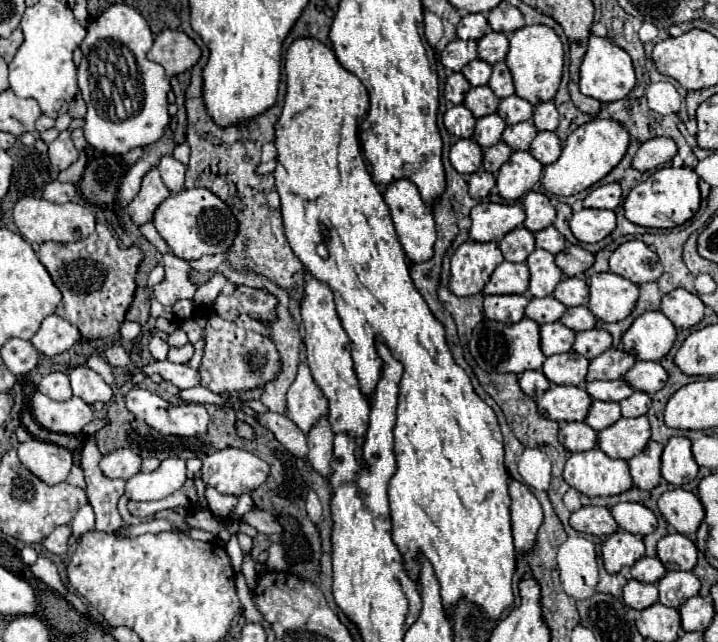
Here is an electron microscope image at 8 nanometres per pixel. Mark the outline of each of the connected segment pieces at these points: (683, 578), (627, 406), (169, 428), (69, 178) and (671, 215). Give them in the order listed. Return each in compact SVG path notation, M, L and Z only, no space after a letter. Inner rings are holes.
M666 572L666 576L656 586L664 606L680 608L688 598L698 594L702 584L692 572Z
M636 390L630 398L626 398L626 400L620 402L622 416L624 416L624 418L638 418L638 416L642 416L642 414L648 414L650 402L652 402L652 400L650 400L650 394Z
M142 388L130 390L126 406L163 436L197 437L206 434L208 428L208 412L204 406L172 406Z
M80 150L78 160L76 160L70 168L62 170L60 176L58 176L58 180L60 180L60 182L72 182L72 184L78 184L78 180L82 178L84 166L86 166L86 154L84 154L84 150Z
M664 166L650 174L644 182L636 184L630 194L624 200L624 210L626 218L638 226L646 228L674 228L684 222L688 222L698 206L700 206L700 188L698 188L698 174L688 168L674 168L674 166Z

